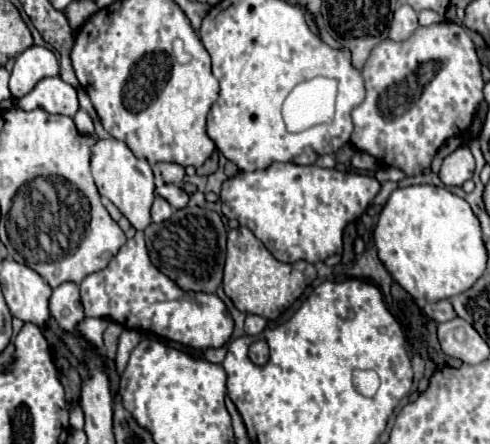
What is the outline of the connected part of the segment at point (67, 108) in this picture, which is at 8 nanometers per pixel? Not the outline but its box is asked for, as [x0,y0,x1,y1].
[17,77,79,117]

